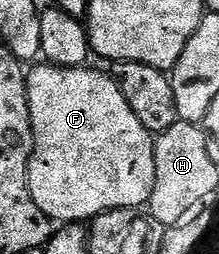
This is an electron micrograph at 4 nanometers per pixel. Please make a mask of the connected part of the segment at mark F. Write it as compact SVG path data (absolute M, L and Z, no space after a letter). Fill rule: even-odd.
M36 64L27 71L28 112L32 125L32 155L28 187L34 204L56 224L84 224L107 210L147 207L154 192L154 136L134 116L122 88L111 73L84 66Z

